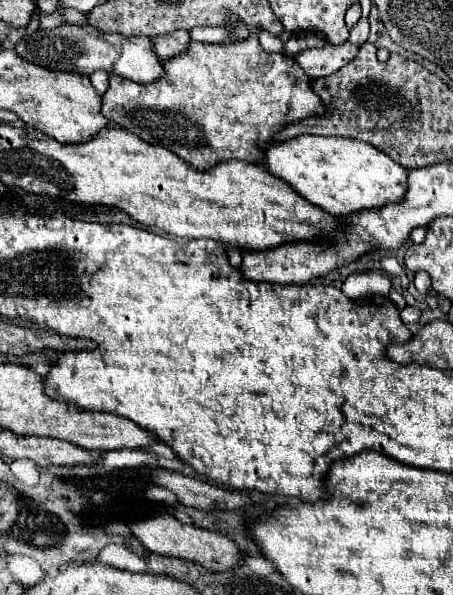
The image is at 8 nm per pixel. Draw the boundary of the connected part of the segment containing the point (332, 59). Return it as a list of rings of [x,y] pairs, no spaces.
[[[327,43],[321,49],[307,49],[303,51],[303,55],[297,55],[299,57],[297,63],[303,67],[303,71],[311,79],[317,79],[341,69],[345,63],[349,63],[357,55],[357,51],[359,47],[351,43],[343,43],[343,45]]]

